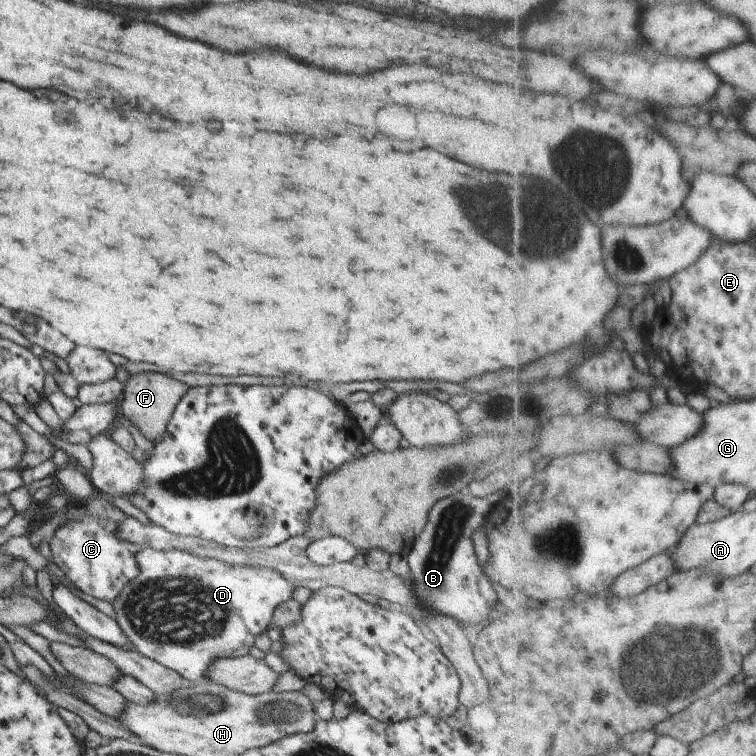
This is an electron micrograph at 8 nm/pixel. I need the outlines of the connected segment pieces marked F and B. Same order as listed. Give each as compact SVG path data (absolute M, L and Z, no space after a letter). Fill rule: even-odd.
M145 371L129 375L119 394L117 411L141 432L143 438L156 441L163 436L169 418L175 410L175 405L189 389L186 384L173 378L167 378L165 374L159 374L159 372Z
M504 491L486 498L459 492L437 500L427 512L427 522L406 554L411 590L417 605L431 615L449 616L459 624L487 626L497 609L507 601L489 582L475 557L470 536L481 529L487 514L498 504Z

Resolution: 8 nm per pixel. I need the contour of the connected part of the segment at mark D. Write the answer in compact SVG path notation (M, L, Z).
M140 546L137 552L135 552L135 564L137 564L137 568L139 569L137 578L135 578L134 581L131 580L131 582L127 582L127 584L119 590L117 598L110 603L115 612L115 618L113 620L126 635L138 654L161 664L164 668L173 670L180 678L183 678L191 684L205 680L206 668L215 660L248 655L249 650L254 646L255 637L273 627L271 616L275 607L279 606L281 602L289 600L294 589L291 582L287 582L285 578L281 578L281 574L277 574L277 572L273 572L273 570L269 570L268 568L223 564L220 558L208 556L200 558L199 556L189 554L189 552L181 552L180 550L153 550L151 547Z

